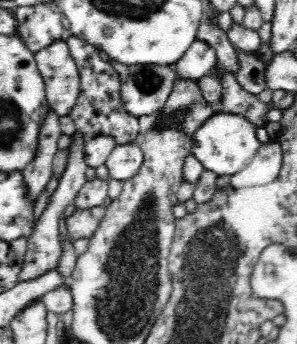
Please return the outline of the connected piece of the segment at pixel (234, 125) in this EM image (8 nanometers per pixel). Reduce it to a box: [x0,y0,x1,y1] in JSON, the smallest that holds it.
[191,114,263,176]

